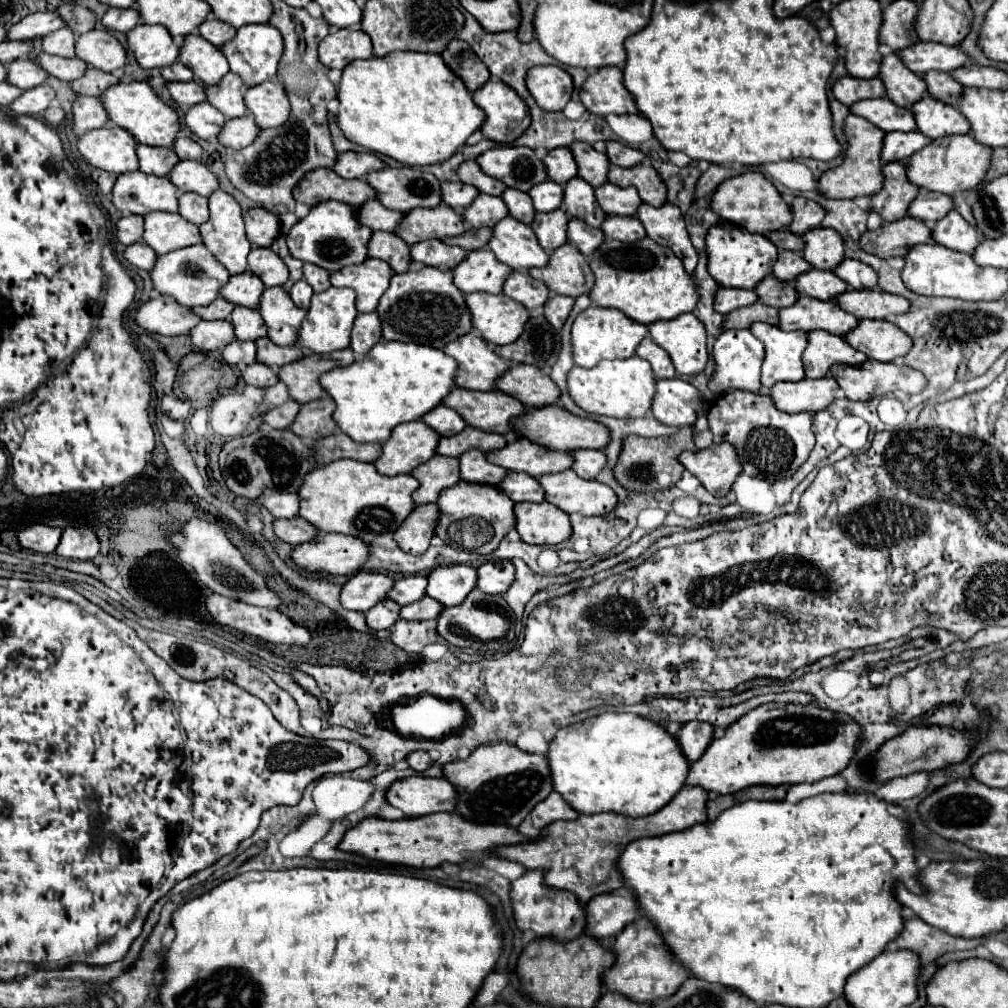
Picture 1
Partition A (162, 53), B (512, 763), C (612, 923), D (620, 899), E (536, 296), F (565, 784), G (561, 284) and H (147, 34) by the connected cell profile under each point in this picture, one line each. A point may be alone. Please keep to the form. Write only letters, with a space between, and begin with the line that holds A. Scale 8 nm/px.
A H
B
C D
E
F
G

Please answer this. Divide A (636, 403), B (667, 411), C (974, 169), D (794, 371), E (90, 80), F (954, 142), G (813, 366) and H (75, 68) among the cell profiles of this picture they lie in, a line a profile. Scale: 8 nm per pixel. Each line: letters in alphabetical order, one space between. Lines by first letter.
A
B
C F
D
E
G
H

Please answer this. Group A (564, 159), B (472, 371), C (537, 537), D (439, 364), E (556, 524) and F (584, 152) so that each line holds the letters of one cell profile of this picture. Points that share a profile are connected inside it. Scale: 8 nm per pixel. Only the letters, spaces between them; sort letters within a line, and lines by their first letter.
A
B
C E
D
F

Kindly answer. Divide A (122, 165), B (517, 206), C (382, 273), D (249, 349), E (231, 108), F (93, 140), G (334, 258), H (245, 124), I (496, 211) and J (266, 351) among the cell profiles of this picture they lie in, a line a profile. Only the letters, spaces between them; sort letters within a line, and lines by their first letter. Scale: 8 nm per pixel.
A F
B
C
D
E
G
H
I
J

